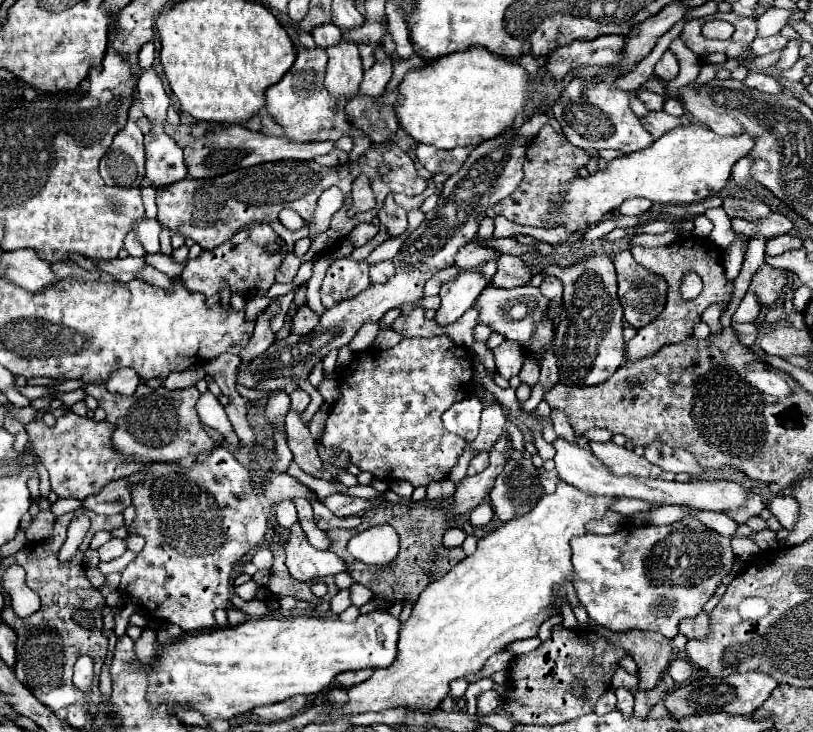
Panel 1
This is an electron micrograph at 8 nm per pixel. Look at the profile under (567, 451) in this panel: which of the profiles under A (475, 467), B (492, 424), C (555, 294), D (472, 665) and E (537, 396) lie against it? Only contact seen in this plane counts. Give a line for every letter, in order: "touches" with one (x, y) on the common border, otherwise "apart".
A: apart
B: apart
C: apart
D: touches (585, 491)
E: apart

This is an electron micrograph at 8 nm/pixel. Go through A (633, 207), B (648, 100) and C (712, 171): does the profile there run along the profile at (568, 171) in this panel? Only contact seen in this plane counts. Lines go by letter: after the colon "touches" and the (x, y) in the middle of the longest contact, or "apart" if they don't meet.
A: apart
B: apart
C: touches (559, 194)

